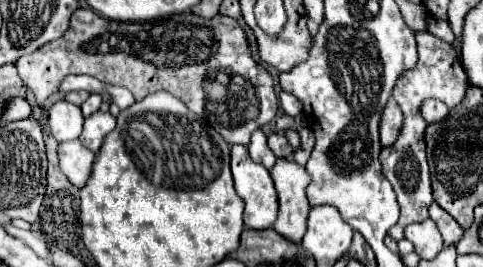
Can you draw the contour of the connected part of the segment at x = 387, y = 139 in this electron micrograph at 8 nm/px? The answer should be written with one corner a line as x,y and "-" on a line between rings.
390,97
388,105
386,105
384,113
382,113
382,121
380,121
380,141
382,141
382,147
390,147
394,143
394,139
398,139
400,127
402,127
402,109

